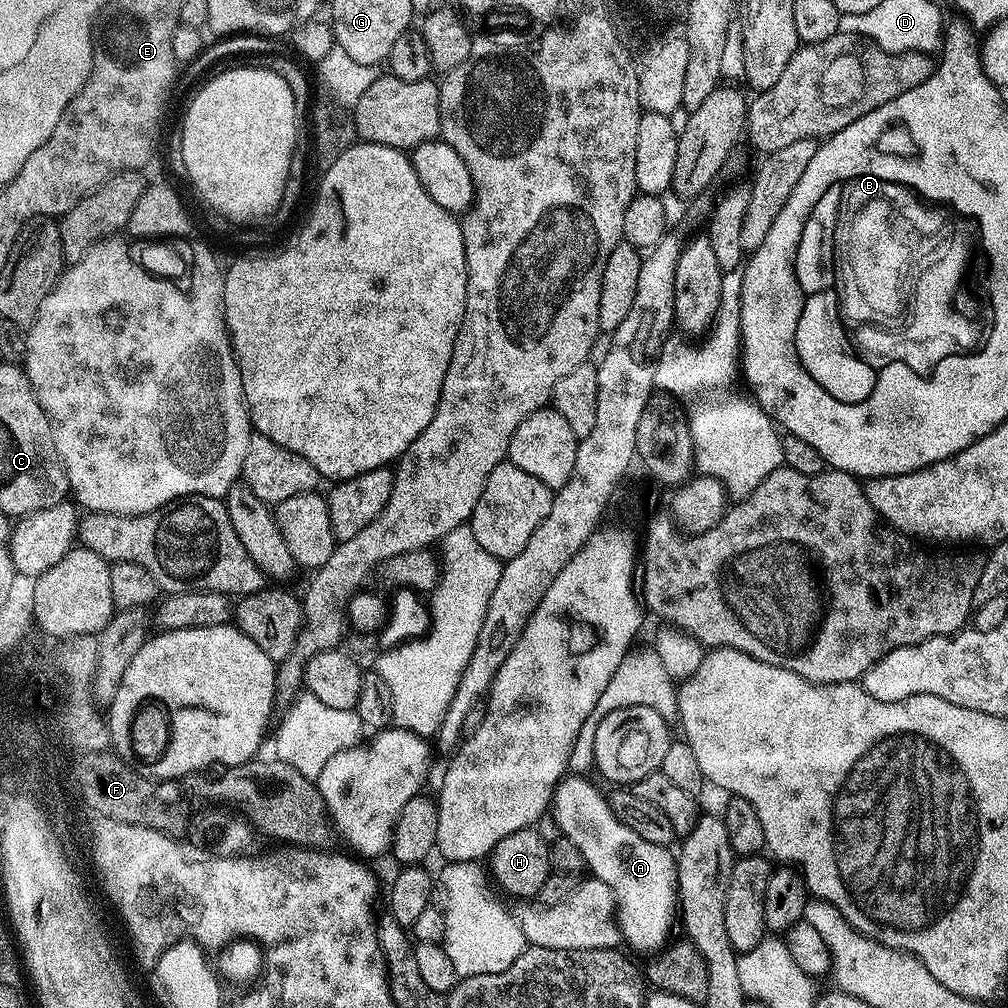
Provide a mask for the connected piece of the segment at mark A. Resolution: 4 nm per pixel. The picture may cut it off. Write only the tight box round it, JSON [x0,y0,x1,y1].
[552,774,678,953]

